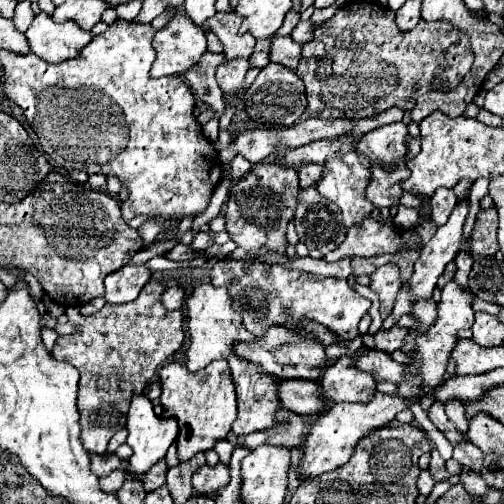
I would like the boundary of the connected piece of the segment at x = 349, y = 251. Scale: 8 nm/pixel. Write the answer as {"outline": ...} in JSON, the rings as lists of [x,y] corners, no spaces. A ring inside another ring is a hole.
{"outline":[[[366,217],[360,223],[354,223],[348,233],[344,243],[328,253],[324,259],[326,261],[338,261],[342,257],[372,257],[378,253],[388,253],[388,251],[400,251],[404,247],[402,239],[398,237],[398,231],[394,227],[380,225],[372,217]]]}

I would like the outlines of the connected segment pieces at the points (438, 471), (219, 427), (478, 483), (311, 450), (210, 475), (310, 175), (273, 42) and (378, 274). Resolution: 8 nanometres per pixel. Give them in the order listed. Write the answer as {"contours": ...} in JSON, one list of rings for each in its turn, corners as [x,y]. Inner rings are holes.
{"contours":[[[[436,447],[432,449],[430,473],[432,473],[434,481],[444,481],[444,479],[448,479],[448,473],[446,473],[446,469],[444,469],[444,459],[440,457],[440,453],[438,453],[438,449],[436,449]]],[[[226,359],[212,361],[202,371],[188,371],[186,363],[170,361],[160,369],[160,385],[162,395],[160,401],[164,405],[162,417],[174,417],[180,423],[178,435],[178,457],[180,461],[190,459],[198,451],[208,451],[214,447],[218,439],[224,439],[238,415],[236,391],[232,373]]],[[[462,471],[460,473],[460,483],[476,499],[482,499],[490,491],[490,487],[486,485],[484,477],[480,473],[476,473],[476,471]]],[[[412,381],[408,383],[402,383],[398,387],[398,393],[400,397],[388,397],[384,393],[378,393],[374,395],[374,399],[366,405],[356,405],[356,403],[336,403],[330,411],[326,411],[308,431],[306,435],[306,441],[304,441],[304,457],[302,457],[302,463],[300,463],[300,479],[306,479],[306,477],[314,477],[314,475],[320,475],[320,473],[326,473],[326,471],[332,471],[340,465],[344,465],[358,439],[368,433],[370,429],[376,429],[376,427],[384,427],[388,421],[392,421],[396,417],[396,413],[400,413],[402,409],[408,407],[408,403],[404,401],[404,397],[412,397],[412,399],[420,399],[420,391],[416,391],[416,387],[412,387]]],[[[216,463],[212,465],[202,465],[194,477],[192,477],[192,485],[194,485],[194,493],[196,495],[208,495],[220,487],[224,487],[228,483],[230,475],[228,475],[228,465],[224,463]]],[[[304,163],[304,165],[298,169],[300,189],[304,189],[304,187],[310,187],[310,185],[318,183],[320,175],[322,175],[322,165],[318,165],[318,163]]],[[[272,35],[272,39],[270,39],[270,61],[286,65],[290,69],[296,69],[298,61],[300,61],[300,45],[294,43],[290,37]]],[[[392,263],[390,265],[382,265],[382,267],[378,267],[370,275],[370,279],[372,279],[370,289],[374,293],[378,293],[378,297],[380,297],[380,313],[382,313],[382,319],[386,319],[392,313],[396,295],[398,295],[400,287],[402,287],[398,267],[392,265]]]]}

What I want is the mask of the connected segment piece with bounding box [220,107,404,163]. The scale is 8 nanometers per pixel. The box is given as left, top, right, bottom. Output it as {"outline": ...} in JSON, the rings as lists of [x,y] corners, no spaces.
{"outline":[[[390,107],[386,111],[382,111],[376,117],[360,117],[360,119],[306,119],[306,121],[298,121],[292,127],[282,127],[282,129],[270,129],[270,131],[246,131],[240,133],[234,139],[234,147],[220,151],[220,159],[222,163],[230,163],[232,157],[236,153],[248,157],[250,163],[260,163],[262,159],[266,159],[268,155],[284,155],[304,143],[312,143],[312,141],[320,141],[320,139],[330,139],[330,137],[340,137],[340,135],[352,135],[352,137],[360,137],[380,125],[386,123],[394,123],[394,121],[402,121],[402,109],[400,107]]]}

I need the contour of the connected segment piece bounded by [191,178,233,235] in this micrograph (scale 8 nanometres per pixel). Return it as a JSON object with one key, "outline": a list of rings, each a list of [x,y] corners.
{"outline":[[[222,178],[220,183],[217,185],[214,195],[210,200],[210,205],[208,205],[208,209],[197,215],[192,223],[192,232],[193,235],[196,235],[200,232],[200,228],[202,225],[207,224],[213,218],[220,214],[221,208],[223,204],[227,200],[227,196],[230,193],[230,187],[233,185],[233,182],[228,178]]]}

